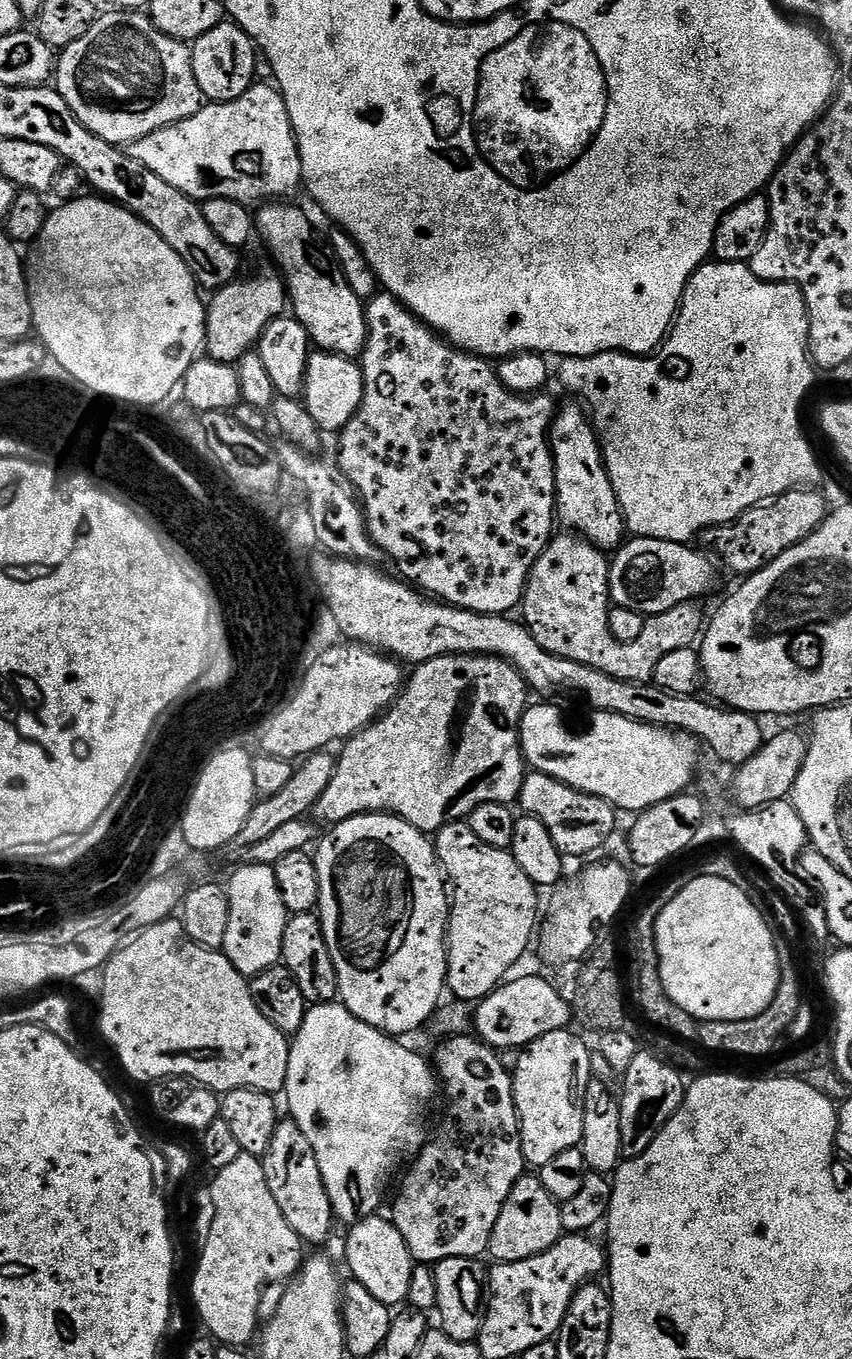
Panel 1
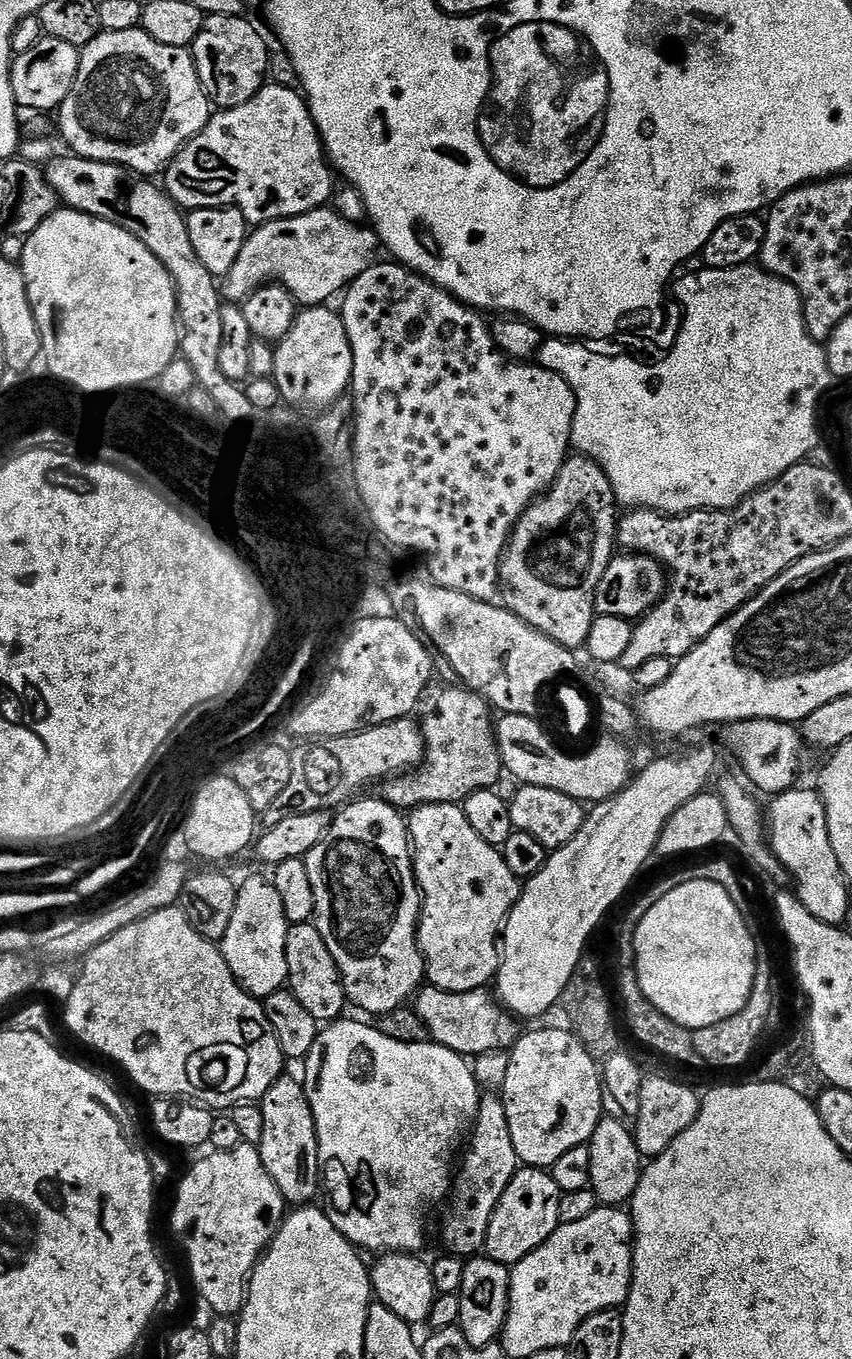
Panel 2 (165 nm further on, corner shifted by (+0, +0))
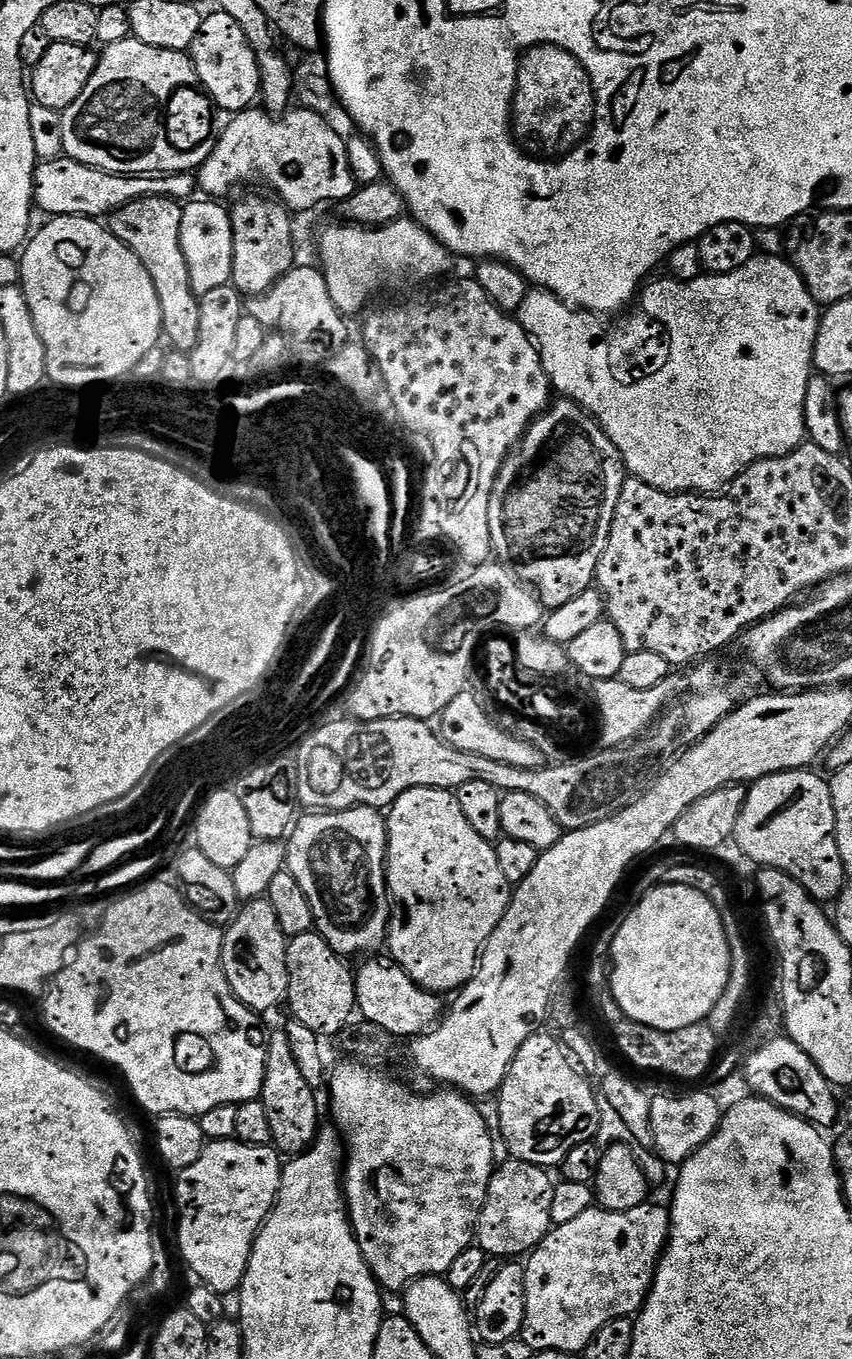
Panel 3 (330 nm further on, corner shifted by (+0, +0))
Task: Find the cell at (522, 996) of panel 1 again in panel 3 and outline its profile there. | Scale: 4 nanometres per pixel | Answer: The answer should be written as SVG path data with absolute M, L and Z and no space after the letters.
M368 958L364 965L359 969L355 969L356 978L356 1007L359 1015L365 1021L382 1026L382 1030L390 1030L390 1034L394 1034L397 1038L415 1038L424 1035L425 1032L432 1031L437 1024L440 1023L445 1011L446 1004L443 1004L441 997L435 992L427 992L420 984L414 982L414 978L410 978L410 974L406 974L406 970L401 964L396 963L391 958L385 960L372 960L376 958Z

